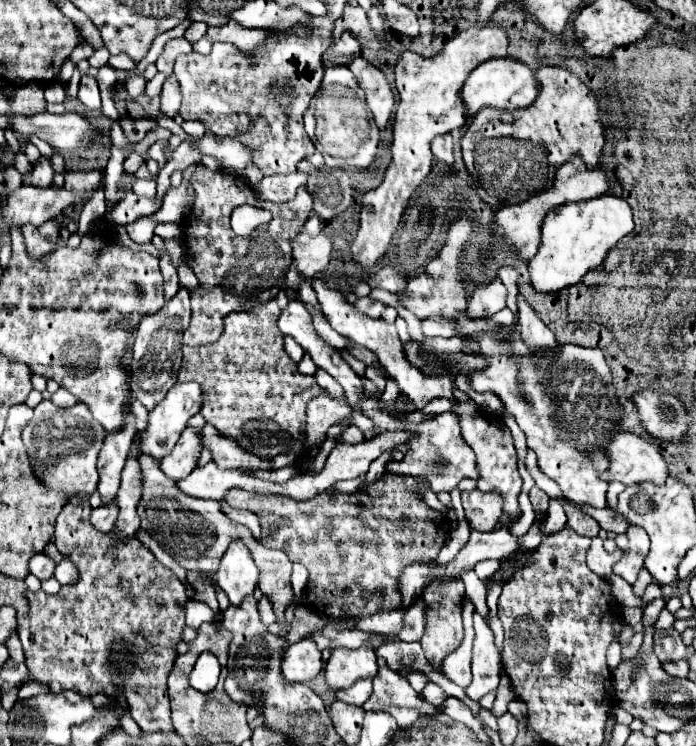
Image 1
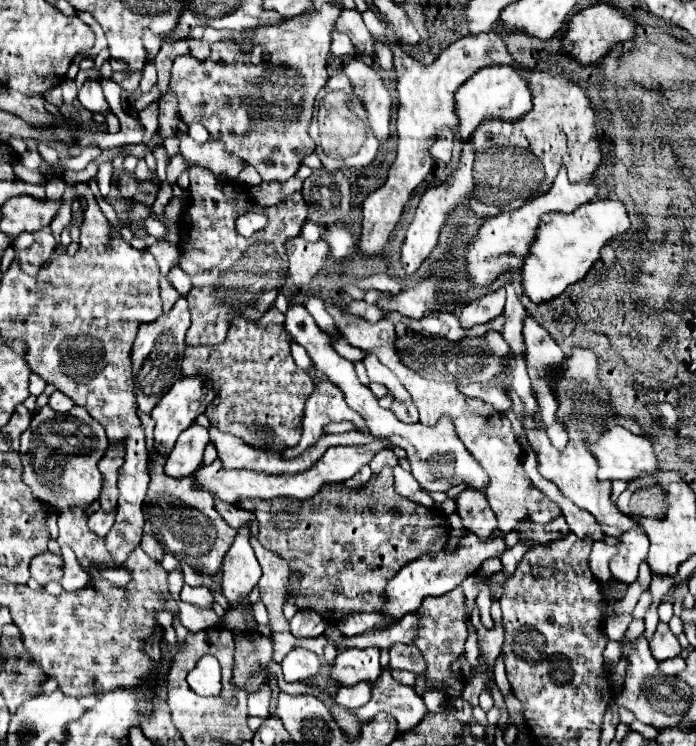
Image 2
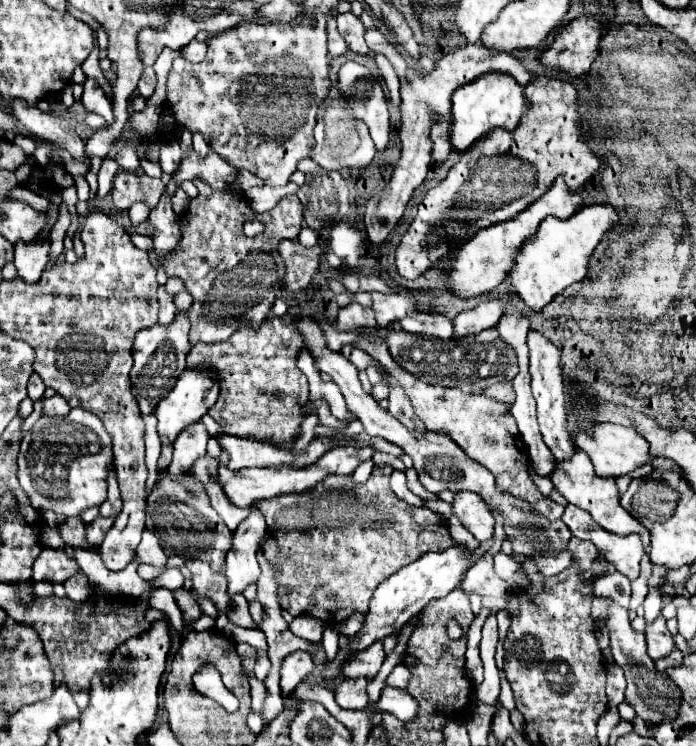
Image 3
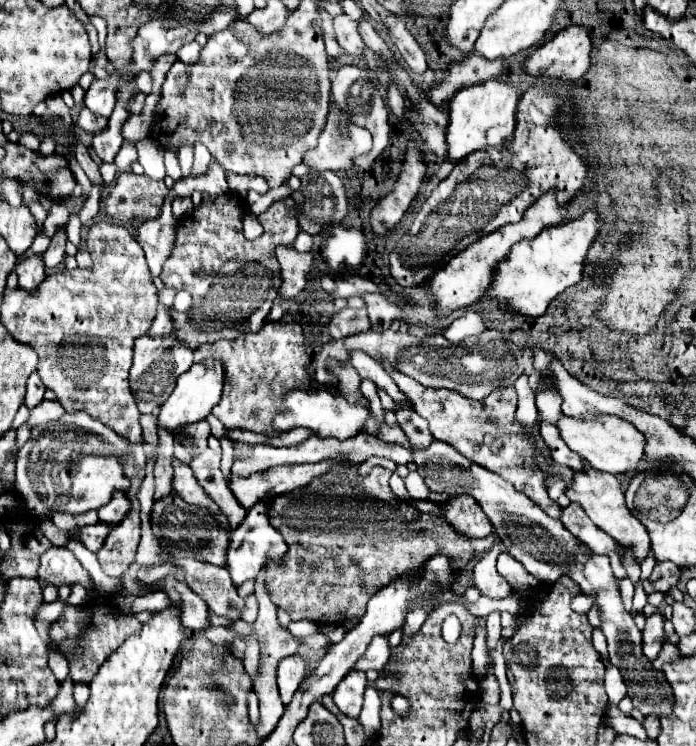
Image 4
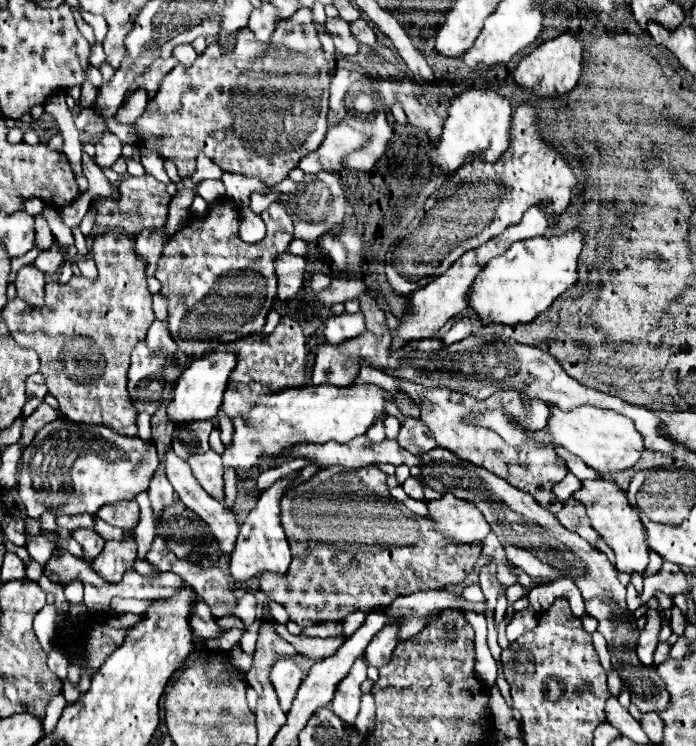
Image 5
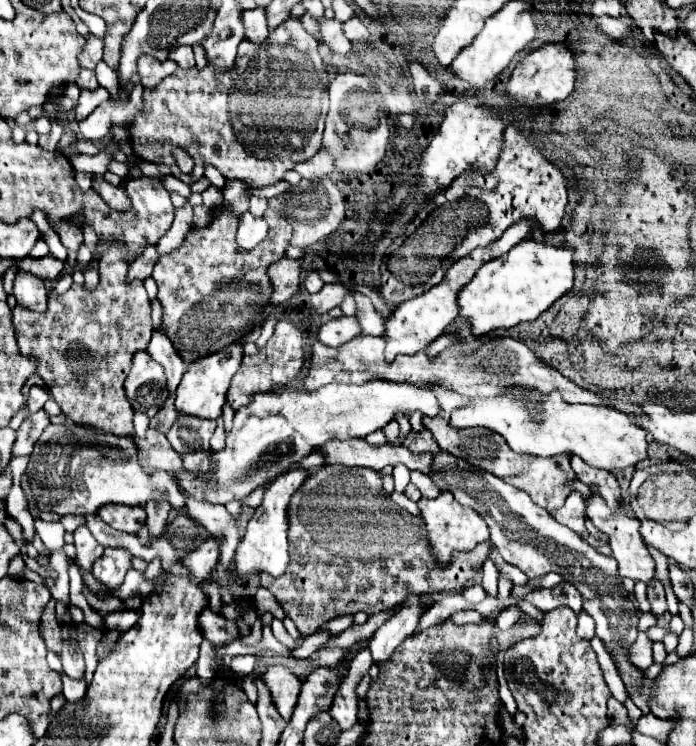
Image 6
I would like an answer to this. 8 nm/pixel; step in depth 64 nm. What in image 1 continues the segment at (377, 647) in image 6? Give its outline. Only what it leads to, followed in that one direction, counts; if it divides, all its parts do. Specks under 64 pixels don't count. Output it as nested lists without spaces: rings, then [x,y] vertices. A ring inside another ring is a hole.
[[[336,648],[326,662],[326,684],[334,690],[348,688],[358,678],[374,678],[378,672],[374,648]]]

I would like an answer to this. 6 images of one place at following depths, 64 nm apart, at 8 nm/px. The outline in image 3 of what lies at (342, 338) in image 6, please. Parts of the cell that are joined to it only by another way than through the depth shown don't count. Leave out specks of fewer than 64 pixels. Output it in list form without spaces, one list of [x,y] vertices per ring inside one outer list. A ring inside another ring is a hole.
[[[352,302],[344,308],[340,308],[336,324],[338,324],[338,330],[342,330],[342,332],[352,332],[354,328],[362,328],[362,326],[374,326],[376,324],[374,310]]]

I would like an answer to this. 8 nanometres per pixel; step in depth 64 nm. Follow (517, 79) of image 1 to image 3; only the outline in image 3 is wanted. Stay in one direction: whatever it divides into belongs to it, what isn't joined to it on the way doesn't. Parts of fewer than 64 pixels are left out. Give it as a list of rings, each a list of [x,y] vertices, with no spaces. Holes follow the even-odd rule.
[[[486,72],[474,82],[460,86],[452,96],[452,146],[462,152],[492,128],[514,130],[528,108],[530,102],[524,96],[524,86],[518,84],[514,76],[506,72]]]

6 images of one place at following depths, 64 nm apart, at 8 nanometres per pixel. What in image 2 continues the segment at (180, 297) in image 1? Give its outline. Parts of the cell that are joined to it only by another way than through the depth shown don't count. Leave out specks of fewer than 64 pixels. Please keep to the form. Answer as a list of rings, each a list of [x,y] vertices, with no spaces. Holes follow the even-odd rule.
[[[184,296],[172,306],[170,312],[164,312],[158,320],[150,324],[140,324],[138,336],[132,346],[132,372],[134,372],[134,392],[138,398],[138,408],[146,414],[154,408],[154,404],[170,390],[170,386],[180,378],[178,368],[182,360],[182,352],[186,348],[184,334],[190,326],[190,308]]]

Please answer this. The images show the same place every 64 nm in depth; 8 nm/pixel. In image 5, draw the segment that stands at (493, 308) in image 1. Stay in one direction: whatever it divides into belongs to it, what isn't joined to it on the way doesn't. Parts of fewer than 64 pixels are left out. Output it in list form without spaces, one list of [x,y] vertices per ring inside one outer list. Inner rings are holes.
[[[462,316],[464,320],[456,320],[454,326],[446,332],[446,336],[442,336],[442,342],[448,346],[448,344],[454,344],[454,342],[460,342],[462,338],[470,336],[472,334],[472,318],[468,316]]]

